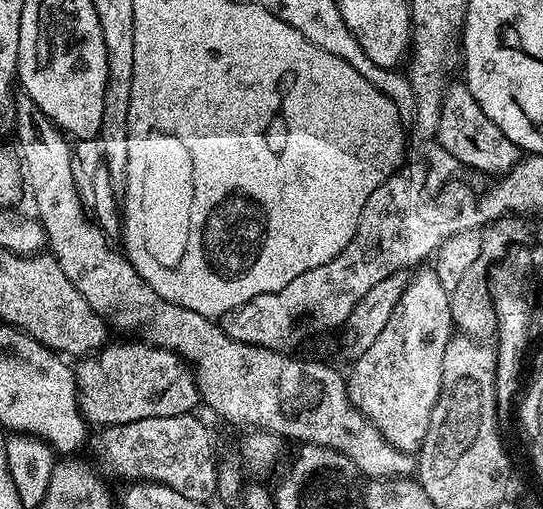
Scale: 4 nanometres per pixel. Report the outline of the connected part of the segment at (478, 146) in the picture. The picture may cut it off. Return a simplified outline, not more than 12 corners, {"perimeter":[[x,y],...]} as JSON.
{"perimeter":[[466,84],[446,86],[437,143],[504,175],[521,160]]}

